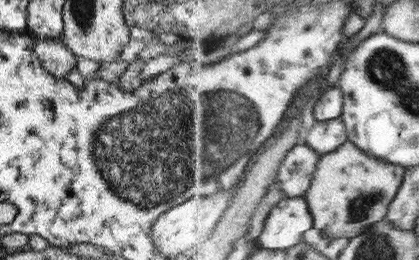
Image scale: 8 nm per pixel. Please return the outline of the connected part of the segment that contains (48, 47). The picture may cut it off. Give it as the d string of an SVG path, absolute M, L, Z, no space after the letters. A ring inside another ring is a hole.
M33 38L33 52L47 73L57 79L67 78L76 58L59 39Z

